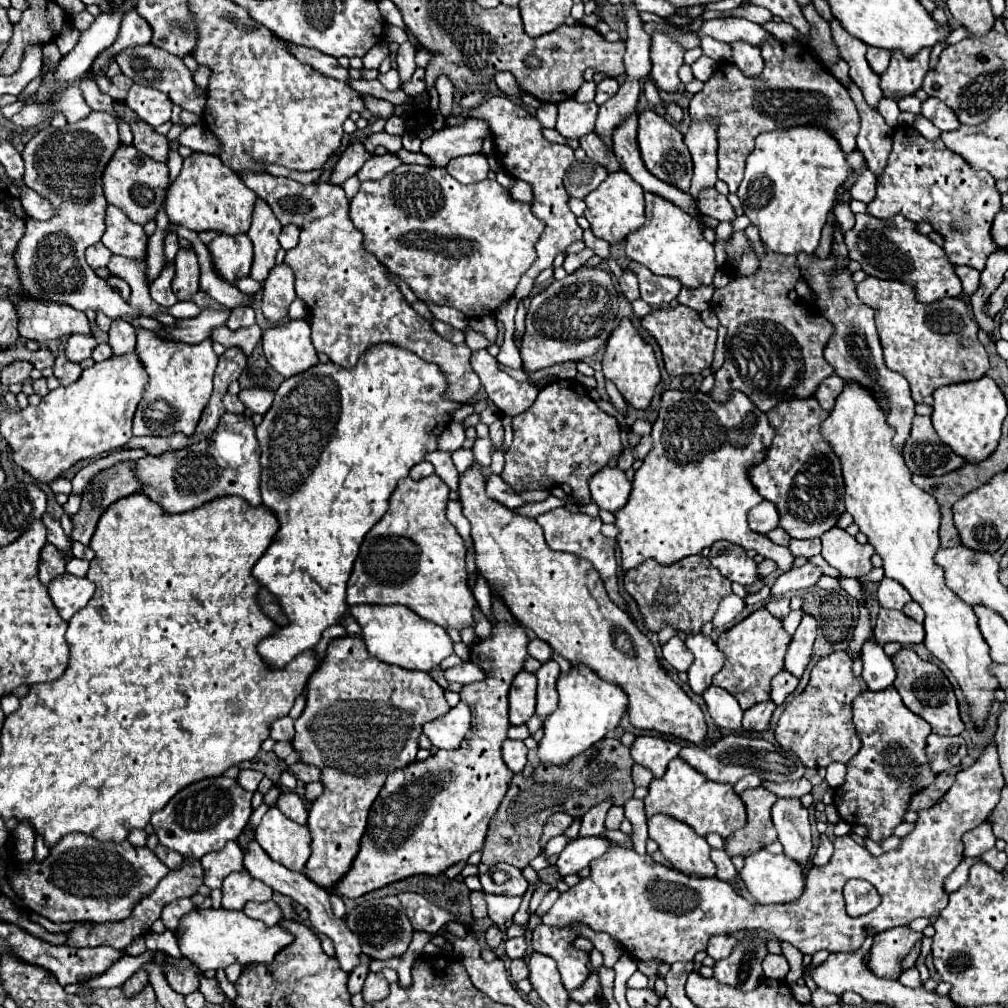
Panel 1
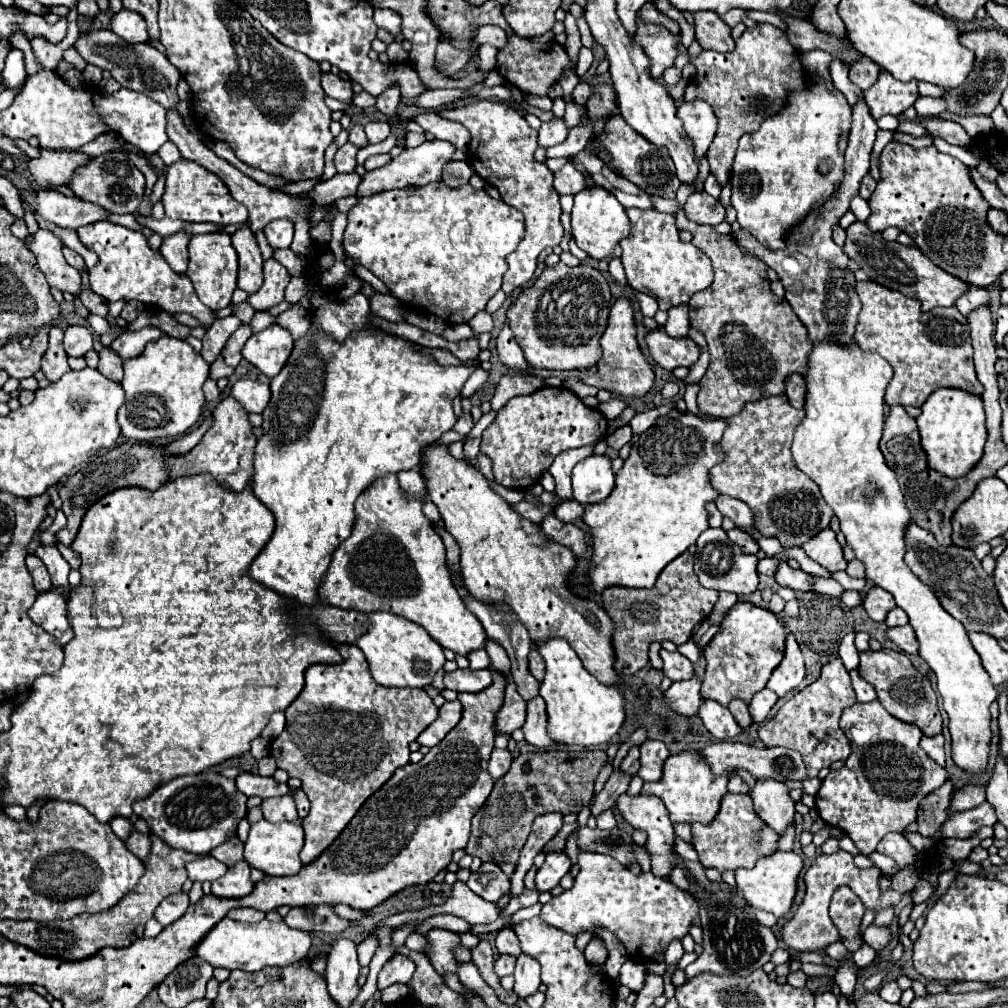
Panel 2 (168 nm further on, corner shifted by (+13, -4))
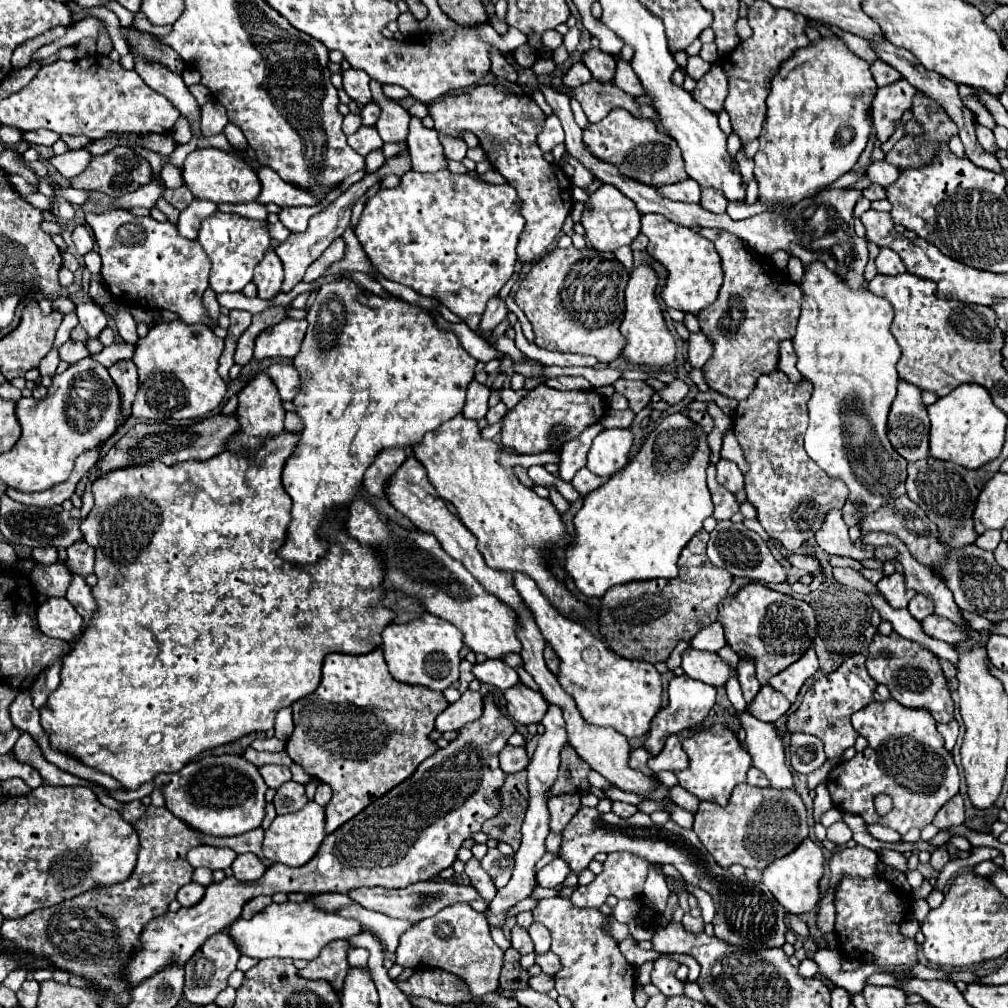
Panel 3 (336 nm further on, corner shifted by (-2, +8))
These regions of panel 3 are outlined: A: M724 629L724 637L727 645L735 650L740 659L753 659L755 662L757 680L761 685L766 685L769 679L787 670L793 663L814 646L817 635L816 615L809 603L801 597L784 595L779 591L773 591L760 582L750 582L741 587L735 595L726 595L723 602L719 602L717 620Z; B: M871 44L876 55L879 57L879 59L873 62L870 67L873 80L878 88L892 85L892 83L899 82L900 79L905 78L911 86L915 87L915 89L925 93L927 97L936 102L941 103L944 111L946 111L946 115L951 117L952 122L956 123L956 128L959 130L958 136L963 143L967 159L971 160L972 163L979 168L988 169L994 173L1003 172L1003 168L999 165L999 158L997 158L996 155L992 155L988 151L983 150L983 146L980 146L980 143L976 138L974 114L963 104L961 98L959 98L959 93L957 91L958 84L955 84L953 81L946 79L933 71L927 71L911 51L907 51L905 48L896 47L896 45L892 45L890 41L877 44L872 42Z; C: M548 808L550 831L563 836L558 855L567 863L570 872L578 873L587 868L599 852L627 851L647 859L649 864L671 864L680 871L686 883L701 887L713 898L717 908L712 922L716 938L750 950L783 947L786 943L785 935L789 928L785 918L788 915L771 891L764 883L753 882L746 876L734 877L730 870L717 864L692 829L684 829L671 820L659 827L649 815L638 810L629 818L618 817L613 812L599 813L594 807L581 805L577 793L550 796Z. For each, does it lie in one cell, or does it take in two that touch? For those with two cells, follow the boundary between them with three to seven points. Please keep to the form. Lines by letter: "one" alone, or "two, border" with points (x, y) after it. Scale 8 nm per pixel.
A: one
B: two, border (878, 60), (880, 59), (890, 64), (903, 77)
C: two, border (581, 805), (562, 829), (562, 832)

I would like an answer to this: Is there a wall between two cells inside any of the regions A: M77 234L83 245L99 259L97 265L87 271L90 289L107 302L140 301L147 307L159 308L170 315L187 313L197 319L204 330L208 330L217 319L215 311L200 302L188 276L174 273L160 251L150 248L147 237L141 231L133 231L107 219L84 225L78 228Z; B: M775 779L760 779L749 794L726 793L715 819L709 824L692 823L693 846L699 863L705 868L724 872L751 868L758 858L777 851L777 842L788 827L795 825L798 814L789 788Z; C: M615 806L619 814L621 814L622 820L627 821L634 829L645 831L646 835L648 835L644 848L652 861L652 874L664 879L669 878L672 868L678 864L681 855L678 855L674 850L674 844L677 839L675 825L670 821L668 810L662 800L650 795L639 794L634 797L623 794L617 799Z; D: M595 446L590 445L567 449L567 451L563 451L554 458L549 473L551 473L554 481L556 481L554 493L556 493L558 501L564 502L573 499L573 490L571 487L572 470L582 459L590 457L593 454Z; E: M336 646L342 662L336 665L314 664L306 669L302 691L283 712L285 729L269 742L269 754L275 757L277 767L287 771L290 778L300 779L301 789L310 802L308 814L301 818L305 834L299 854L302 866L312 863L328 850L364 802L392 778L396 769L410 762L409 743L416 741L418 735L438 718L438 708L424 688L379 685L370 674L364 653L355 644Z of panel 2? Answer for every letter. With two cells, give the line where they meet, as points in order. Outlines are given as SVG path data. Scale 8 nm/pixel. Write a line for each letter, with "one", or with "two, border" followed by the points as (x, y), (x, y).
A: one
B: two, border (749, 793), (754, 812), (779, 836)
C: one
D: one
E: one

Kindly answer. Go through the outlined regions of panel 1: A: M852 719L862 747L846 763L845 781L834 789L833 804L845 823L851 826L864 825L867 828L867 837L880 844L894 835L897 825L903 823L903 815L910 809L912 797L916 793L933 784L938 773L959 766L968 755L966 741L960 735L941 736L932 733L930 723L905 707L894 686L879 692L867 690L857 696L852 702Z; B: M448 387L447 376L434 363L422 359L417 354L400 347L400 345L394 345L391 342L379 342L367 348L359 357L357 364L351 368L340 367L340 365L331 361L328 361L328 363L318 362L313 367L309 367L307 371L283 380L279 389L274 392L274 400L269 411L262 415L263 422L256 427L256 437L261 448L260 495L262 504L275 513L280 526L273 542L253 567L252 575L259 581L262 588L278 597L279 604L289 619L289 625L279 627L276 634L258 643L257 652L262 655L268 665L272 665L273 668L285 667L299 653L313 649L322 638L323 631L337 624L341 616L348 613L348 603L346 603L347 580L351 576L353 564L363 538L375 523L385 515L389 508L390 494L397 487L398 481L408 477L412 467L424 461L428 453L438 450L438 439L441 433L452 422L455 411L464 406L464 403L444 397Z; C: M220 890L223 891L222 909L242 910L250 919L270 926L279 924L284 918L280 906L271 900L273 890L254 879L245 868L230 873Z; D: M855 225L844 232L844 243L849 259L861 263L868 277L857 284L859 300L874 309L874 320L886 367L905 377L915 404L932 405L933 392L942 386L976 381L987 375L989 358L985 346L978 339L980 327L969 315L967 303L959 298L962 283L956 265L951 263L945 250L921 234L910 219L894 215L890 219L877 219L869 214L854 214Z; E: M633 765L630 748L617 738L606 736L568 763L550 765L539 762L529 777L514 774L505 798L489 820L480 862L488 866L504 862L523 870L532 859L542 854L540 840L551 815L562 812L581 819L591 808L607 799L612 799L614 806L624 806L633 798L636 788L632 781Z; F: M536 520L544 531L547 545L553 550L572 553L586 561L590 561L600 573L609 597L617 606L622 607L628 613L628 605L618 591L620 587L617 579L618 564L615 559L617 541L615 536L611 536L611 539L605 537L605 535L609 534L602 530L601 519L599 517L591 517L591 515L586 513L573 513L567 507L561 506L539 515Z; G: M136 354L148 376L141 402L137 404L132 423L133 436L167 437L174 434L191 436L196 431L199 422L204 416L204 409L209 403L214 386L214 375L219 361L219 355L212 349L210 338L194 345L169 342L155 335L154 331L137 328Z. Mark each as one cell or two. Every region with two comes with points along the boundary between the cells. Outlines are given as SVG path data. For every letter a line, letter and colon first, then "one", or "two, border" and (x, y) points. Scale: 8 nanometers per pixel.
A: two, border (931, 731), (927, 737), (925, 751), (929, 766), (936, 774)
B: one
C: two, border (270, 900), (249, 900), (242, 909)
D: two, border (868, 276), (905, 282), (915, 291), (915, 297), (924, 303), (945, 297), (958, 298)
E: one
F: one
G: one

